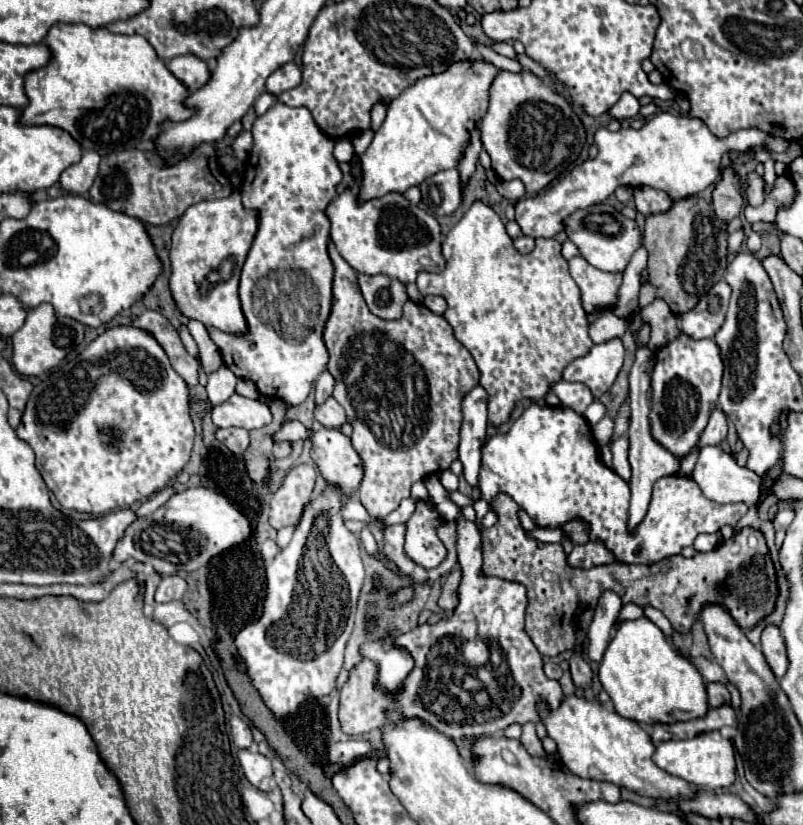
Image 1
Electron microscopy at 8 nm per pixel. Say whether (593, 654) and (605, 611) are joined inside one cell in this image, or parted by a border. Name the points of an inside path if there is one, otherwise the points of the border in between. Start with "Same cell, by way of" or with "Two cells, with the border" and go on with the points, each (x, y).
Same cell, by way of (603, 632)

